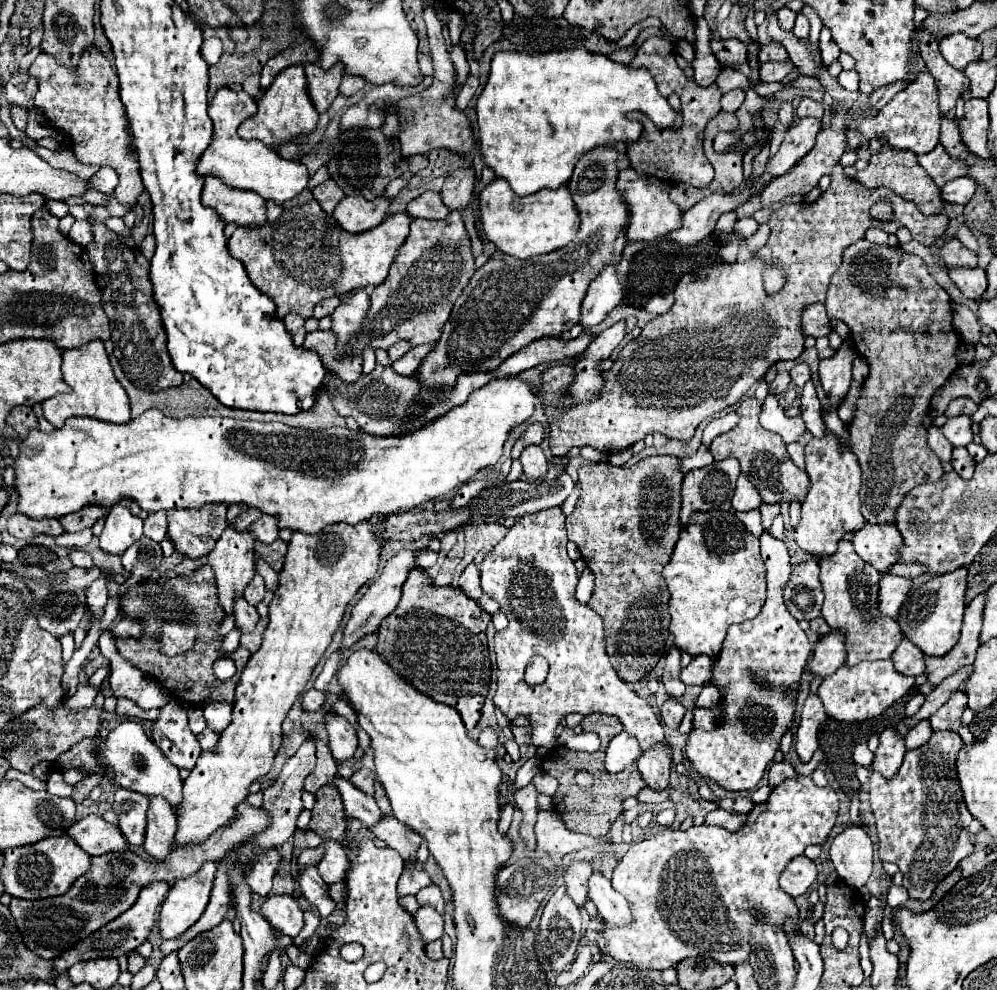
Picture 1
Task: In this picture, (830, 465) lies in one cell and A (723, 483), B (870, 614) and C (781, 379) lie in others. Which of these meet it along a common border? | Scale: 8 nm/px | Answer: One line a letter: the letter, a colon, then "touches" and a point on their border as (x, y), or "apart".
A: apart
B: touches (836, 548)
C: apart

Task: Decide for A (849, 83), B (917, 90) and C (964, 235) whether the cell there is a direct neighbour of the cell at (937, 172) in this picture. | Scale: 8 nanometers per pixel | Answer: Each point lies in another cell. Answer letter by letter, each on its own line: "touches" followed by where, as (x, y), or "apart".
A: apart
B: touches (928, 152)
C: apart

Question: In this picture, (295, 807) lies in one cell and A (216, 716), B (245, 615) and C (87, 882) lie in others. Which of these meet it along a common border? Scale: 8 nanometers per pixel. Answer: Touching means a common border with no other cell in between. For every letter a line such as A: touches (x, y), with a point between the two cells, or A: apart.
A: apart
B: apart
C: touches (266, 824)

